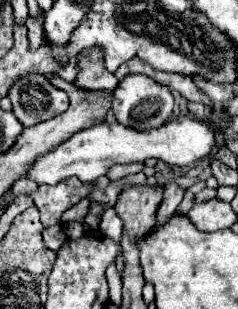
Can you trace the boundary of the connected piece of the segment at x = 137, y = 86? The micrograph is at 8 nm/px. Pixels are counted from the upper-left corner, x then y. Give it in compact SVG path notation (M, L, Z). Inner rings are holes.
M128 75L128 77L124 77L124 81L120 81L120 85L114 91L112 111L114 111L116 121L122 123L124 127L130 127L136 131L158 129L172 117L172 109L174 109L174 97L170 93L170 89L156 83L154 79L150 79L146 75Z

